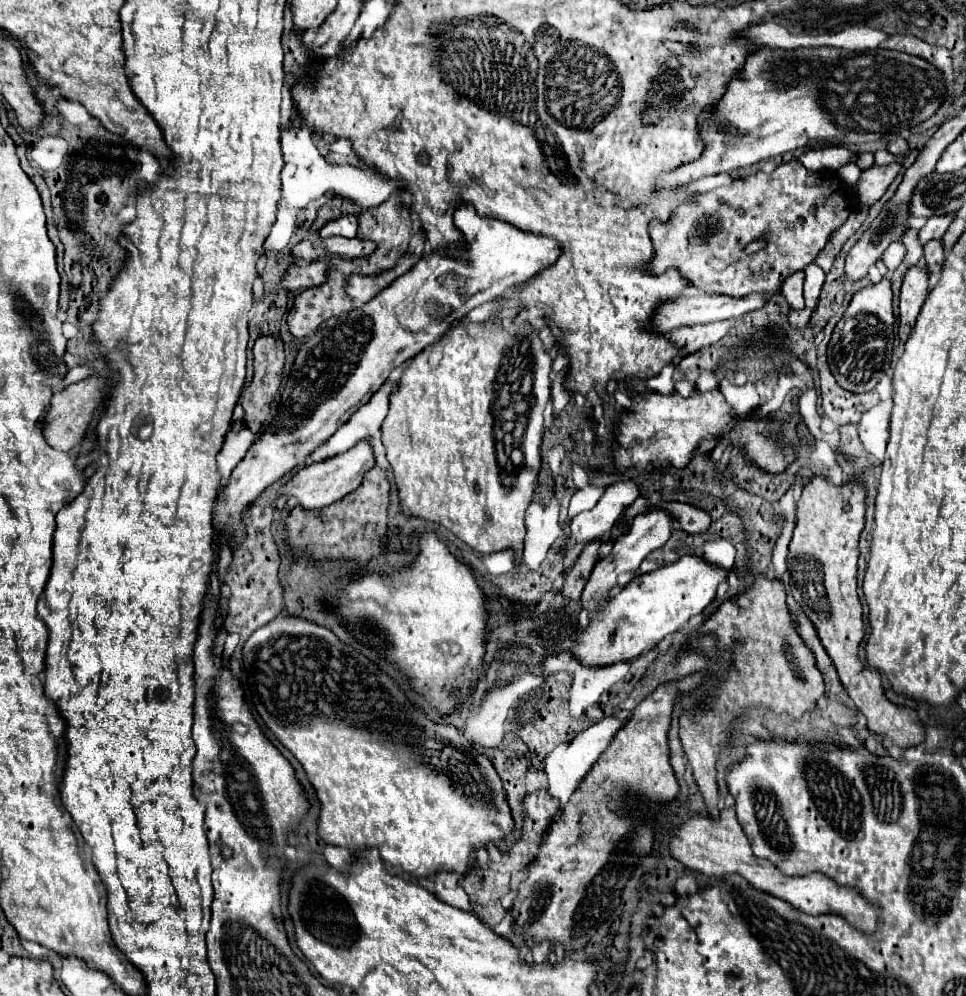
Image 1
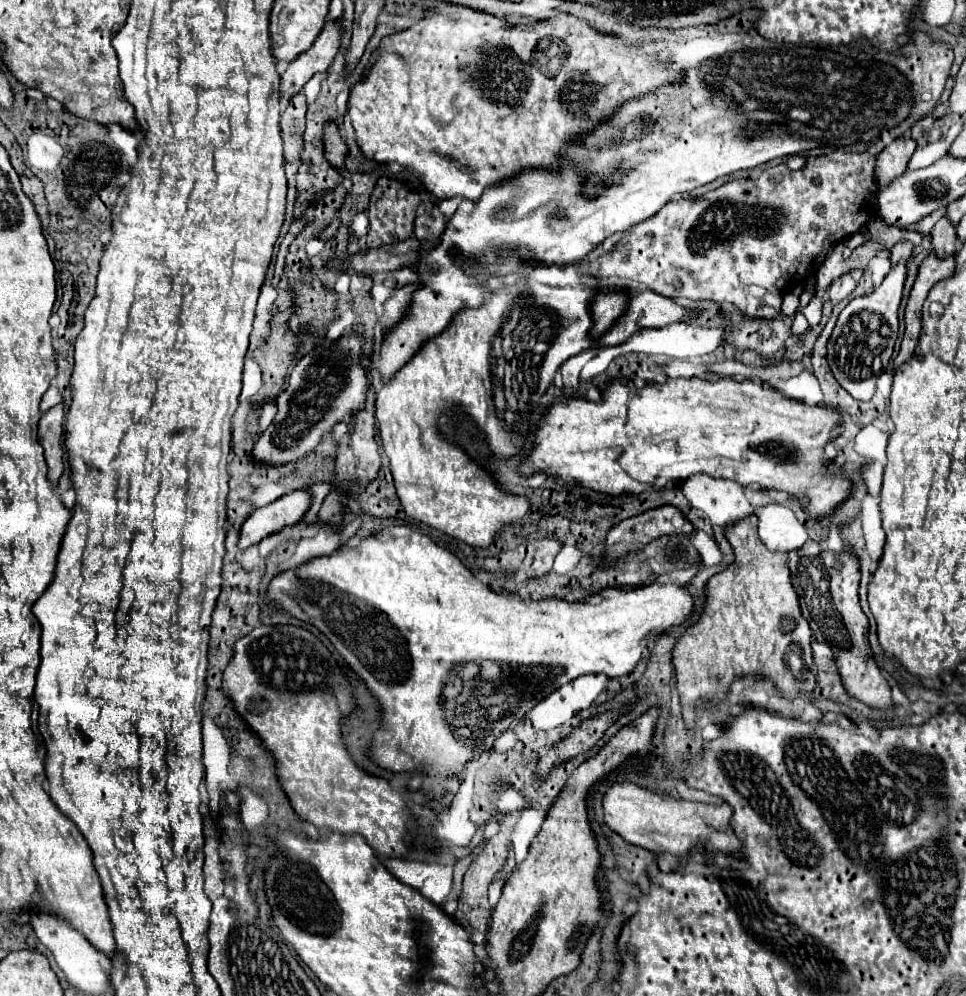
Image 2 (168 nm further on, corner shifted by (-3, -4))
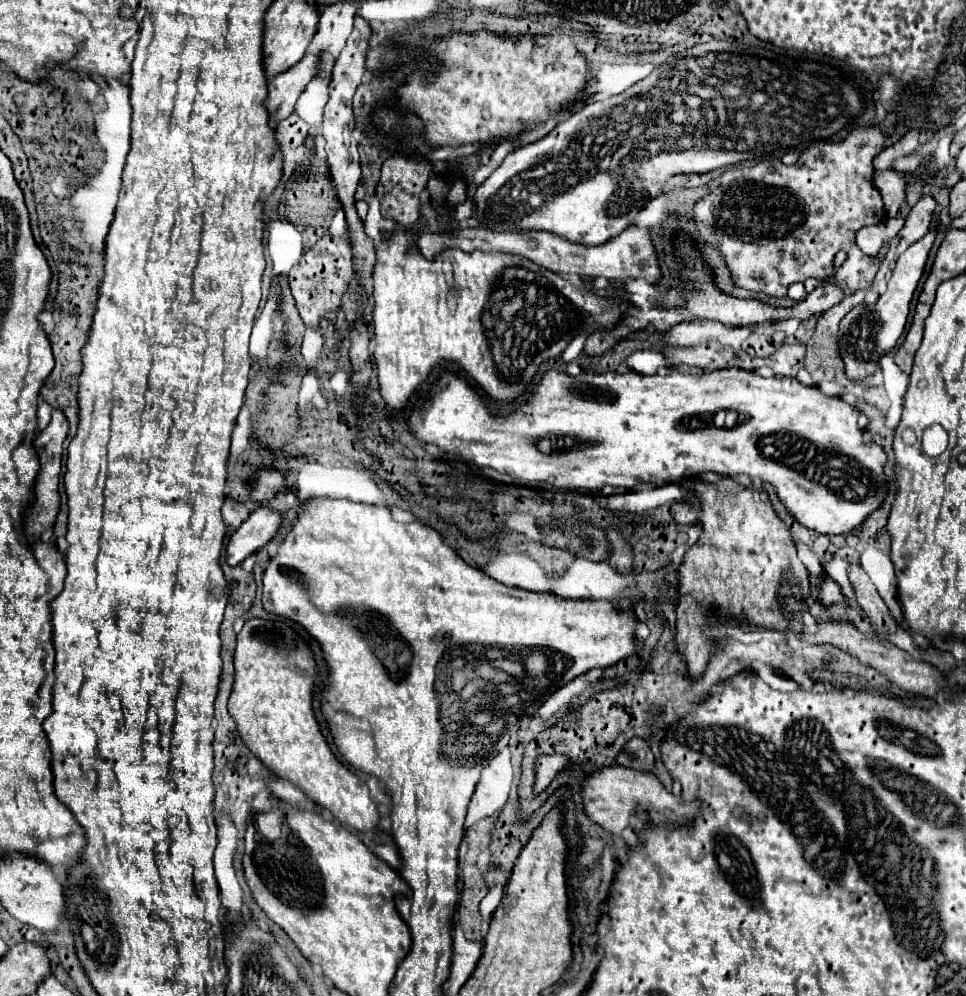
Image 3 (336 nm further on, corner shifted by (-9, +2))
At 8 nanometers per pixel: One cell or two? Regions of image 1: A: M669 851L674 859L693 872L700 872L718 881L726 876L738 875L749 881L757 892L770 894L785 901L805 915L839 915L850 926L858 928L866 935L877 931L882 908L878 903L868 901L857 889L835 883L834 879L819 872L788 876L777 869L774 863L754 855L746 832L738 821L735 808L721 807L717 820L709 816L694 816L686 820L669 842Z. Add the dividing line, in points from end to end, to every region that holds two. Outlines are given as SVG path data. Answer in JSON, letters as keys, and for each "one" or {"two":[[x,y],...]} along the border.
{"A":"one"}

